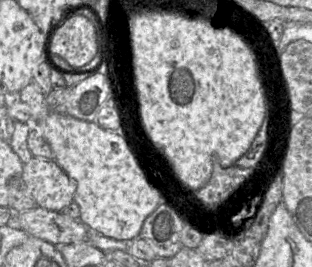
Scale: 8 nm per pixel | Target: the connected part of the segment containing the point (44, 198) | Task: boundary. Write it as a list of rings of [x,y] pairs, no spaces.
[[[32,159],[24,164],[22,179],[37,206],[61,212],[74,201],[75,182],[54,159]]]

